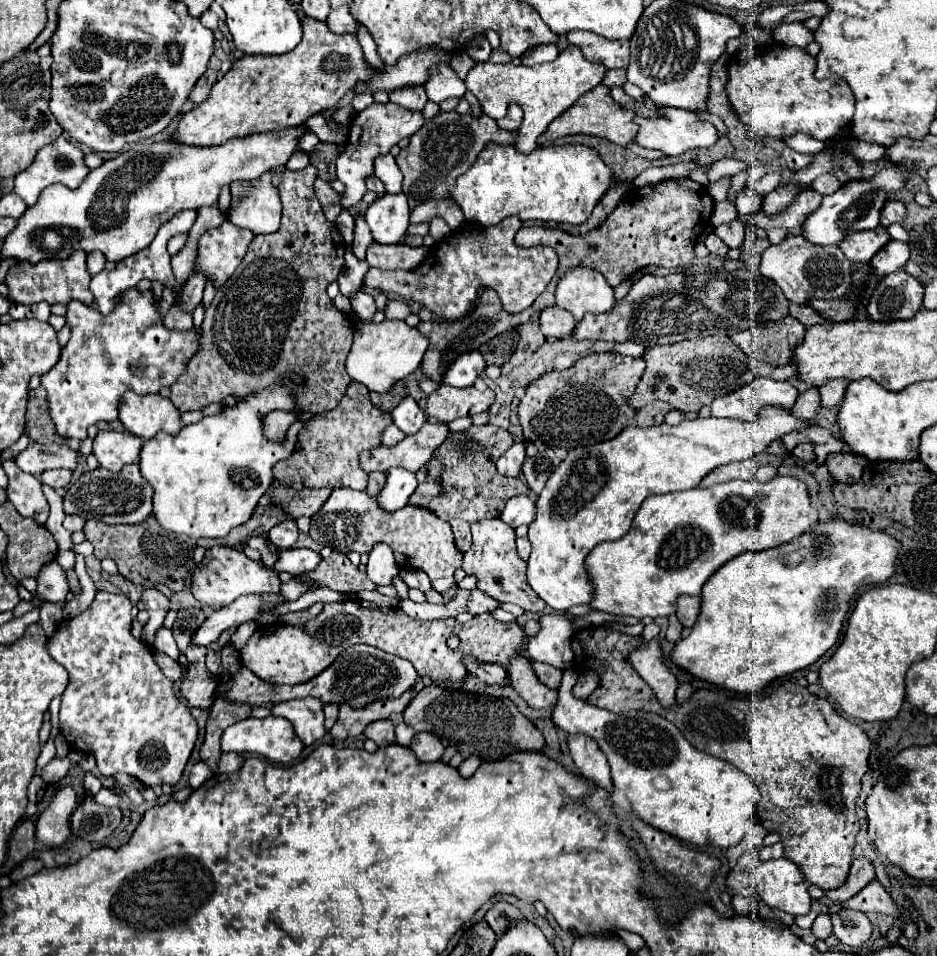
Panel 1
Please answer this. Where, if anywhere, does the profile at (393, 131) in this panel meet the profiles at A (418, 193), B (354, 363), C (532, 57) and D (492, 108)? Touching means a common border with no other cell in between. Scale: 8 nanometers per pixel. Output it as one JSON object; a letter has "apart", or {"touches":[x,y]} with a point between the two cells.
{"A":{"touches":[418,130]},"B":"apart","C":"apart","D":"apart"}

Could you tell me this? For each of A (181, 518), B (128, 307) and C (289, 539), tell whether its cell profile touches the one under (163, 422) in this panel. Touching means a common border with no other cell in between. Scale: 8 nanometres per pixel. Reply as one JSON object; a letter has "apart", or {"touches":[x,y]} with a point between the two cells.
{"A":{"touches":[164,431]},"B":{"touches":[135,392]},"C":"apart"}

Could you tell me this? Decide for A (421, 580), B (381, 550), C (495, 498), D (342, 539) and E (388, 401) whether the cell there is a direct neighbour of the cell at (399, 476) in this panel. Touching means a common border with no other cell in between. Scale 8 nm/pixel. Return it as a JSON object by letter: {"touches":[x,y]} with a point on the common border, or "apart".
{"A":"apart","B":"apart","C":{"touches":[416,487]},"D":{"touches":[387,509]},"E":"apart"}

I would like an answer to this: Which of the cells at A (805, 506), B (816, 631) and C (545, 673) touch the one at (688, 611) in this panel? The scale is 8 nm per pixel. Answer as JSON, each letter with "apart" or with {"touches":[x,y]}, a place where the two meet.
{"A":{"touches":[681,595]},"B":{"touches":[698,612]},"C":"apart"}

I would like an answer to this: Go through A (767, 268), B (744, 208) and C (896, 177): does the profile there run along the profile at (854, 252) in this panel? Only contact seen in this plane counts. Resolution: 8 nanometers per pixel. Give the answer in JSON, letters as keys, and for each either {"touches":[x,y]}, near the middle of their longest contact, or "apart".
{"A":{"touches":[844,254]},"B":"apart","C":{"touches":[858,231]}}

